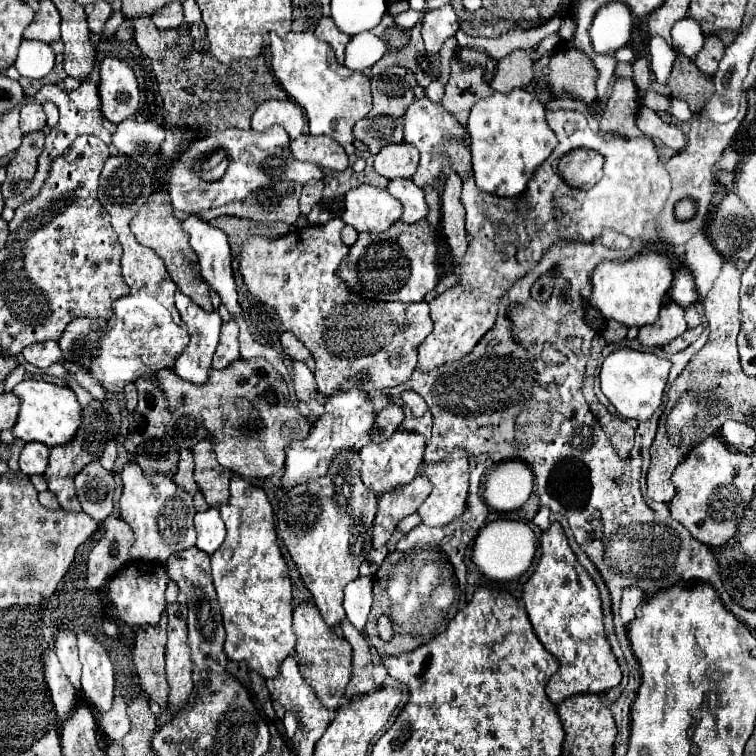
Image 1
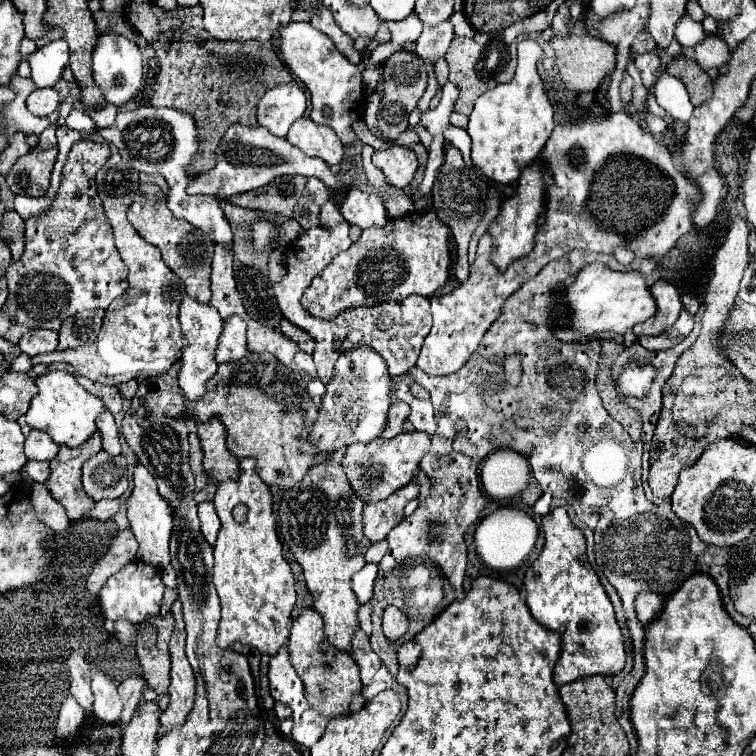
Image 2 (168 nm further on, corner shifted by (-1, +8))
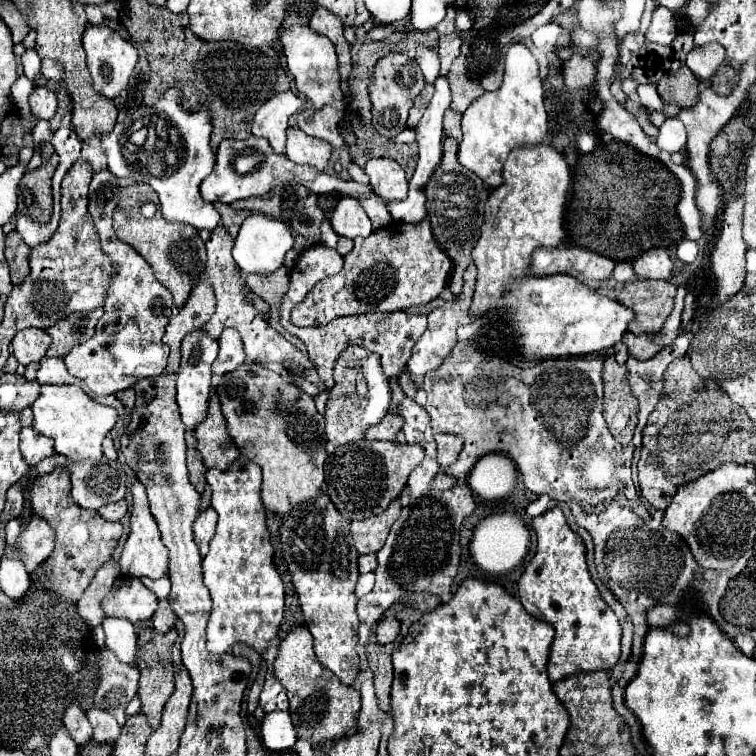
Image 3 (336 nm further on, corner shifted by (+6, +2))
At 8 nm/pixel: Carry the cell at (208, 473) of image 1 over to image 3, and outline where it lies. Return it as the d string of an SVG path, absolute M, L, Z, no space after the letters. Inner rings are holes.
M214 387L210 389L208 417L194 429L194 435L198 439L196 447L206 467L228 469L228 465L232 465L232 461L238 457L238 449L226 431L226 419L222 417L220 399Z

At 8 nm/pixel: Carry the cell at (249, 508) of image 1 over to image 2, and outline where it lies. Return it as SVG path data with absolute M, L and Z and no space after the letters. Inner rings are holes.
M255 459L239 461L239 479L219 483L213 503L221 519L213 571L213 583L221 599L217 645L227 649L235 641L241 641L271 657L289 639L291 611L295 605L295 579L277 537L271 491L255 473ZM239 503L249 509L245 523L237 523L231 515L233 507Z

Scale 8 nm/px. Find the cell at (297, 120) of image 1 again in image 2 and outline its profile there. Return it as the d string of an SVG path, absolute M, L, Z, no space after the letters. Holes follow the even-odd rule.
M291 81L269 89L257 105L257 121L273 135L285 137L289 127L305 113L305 93Z

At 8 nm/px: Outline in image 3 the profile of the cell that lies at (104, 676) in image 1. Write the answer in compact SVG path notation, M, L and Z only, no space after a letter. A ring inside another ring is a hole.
M88 709L88 721L92 723L92 729L94 729L94 741L96 743L116 743L118 735L120 735L120 725L116 723L116 719L102 711L102 709Z

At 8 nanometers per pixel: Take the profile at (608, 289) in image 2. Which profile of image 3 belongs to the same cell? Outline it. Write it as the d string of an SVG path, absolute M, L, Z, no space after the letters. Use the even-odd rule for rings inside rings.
M520 145L510 151L504 163L504 183L496 187L484 209L484 225L480 229L480 239L472 249L472 259L478 269L474 299L470 313L476 317L498 313L502 323L512 331L512 345L520 351L522 359L550 359L566 355L590 355L602 349L614 347L626 333L628 323L634 313L612 301L610 297L600 297L588 289L582 281L570 275L530 275L532 251L538 247L557 247L564 239L564 205L570 193L570 165L566 155L556 151L552 145Z

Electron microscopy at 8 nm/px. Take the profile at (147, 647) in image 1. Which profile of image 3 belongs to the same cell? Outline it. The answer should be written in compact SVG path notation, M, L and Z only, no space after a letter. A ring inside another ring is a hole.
M142 629L138 633L138 653L136 663L140 669L140 689L138 697L142 701L142 713L148 717L148 723L152 729L160 727L160 717L166 701L174 693L174 667L172 667L172 645L176 641L176 629L170 629L168 633L160 635L154 633L154 629Z

